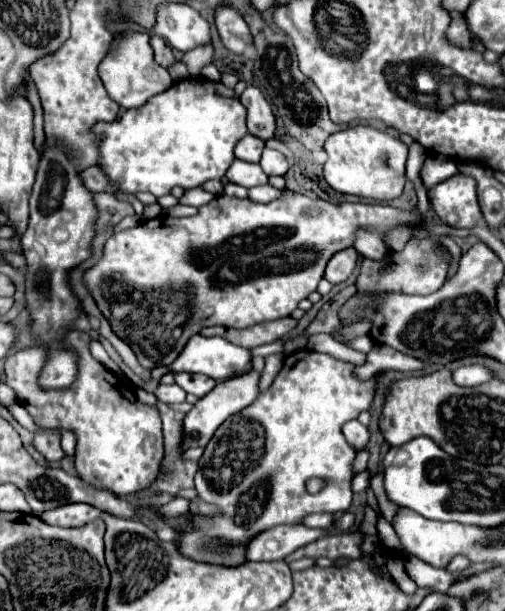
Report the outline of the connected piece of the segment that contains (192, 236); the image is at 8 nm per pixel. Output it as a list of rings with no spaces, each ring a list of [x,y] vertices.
[[[416,142],[410,144],[406,178],[410,178],[416,186],[418,214],[382,204],[344,202],[334,206],[330,202],[312,200],[292,190],[284,190],[282,198],[268,204],[258,204],[250,198],[230,198],[224,194],[200,206],[196,216],[158,216],[142,222],[136,228],[116,232],[106,242],[104,258],[84,274],[84,282],[102,314],[110,320],[112,330],[134,350],[138,362],[144,368],[152,370],[160,366],[170,366],[186,346],[188,338],[198,334],[206,326],[248,328],[260,322],[290,316],[292,310],[296,310],[298,302],[308,298],[308,294],[316,290],[332,254],[354,244],[354,230],[358,226],[370,226],[380,236],[384,236],[392,230],[392,226],[418,224],[420,214],[430,208],[428,190],[420,180],[420,170],[426,158],[426,148]]]

